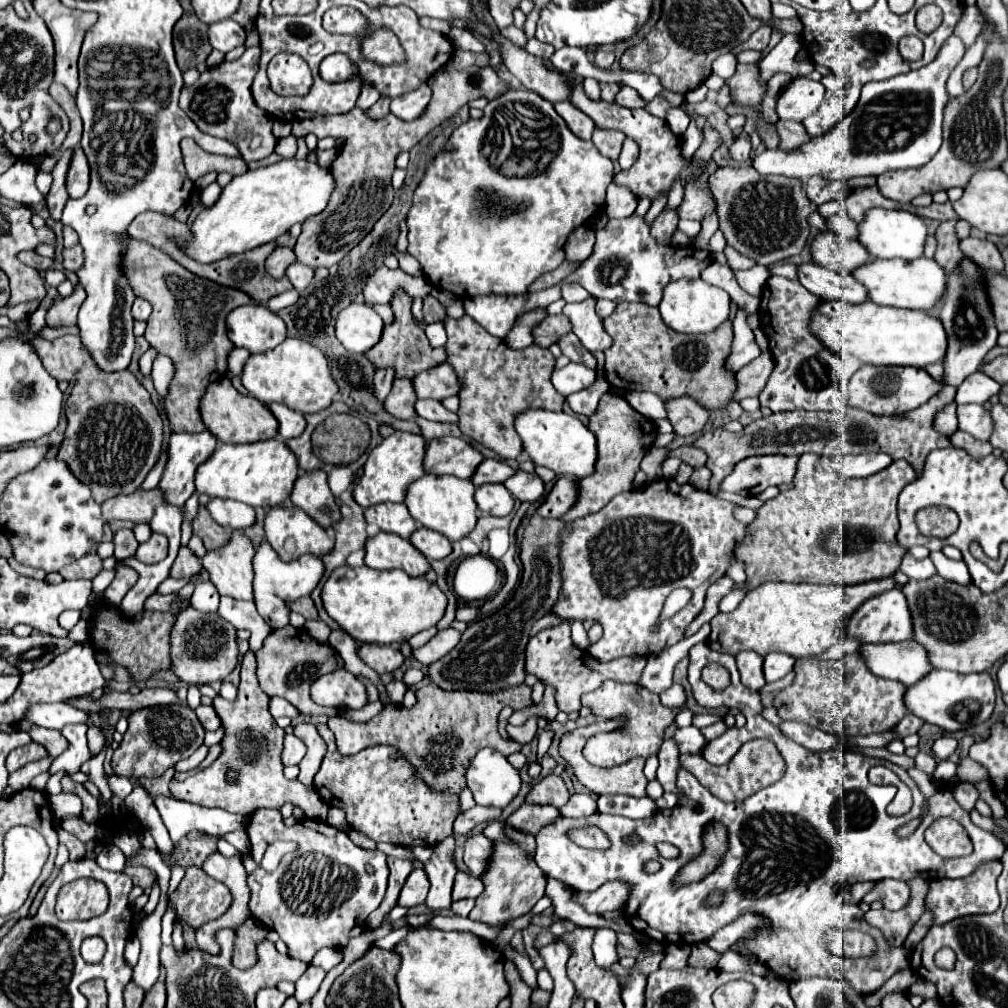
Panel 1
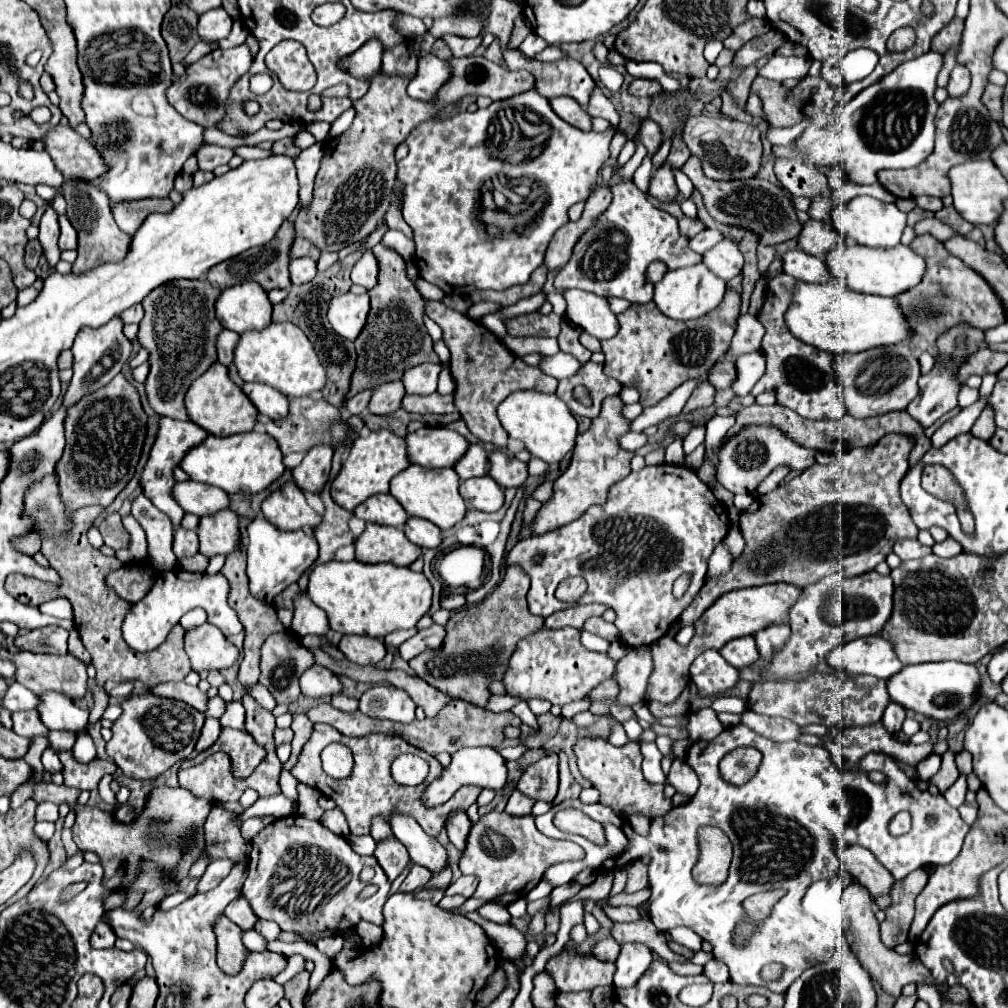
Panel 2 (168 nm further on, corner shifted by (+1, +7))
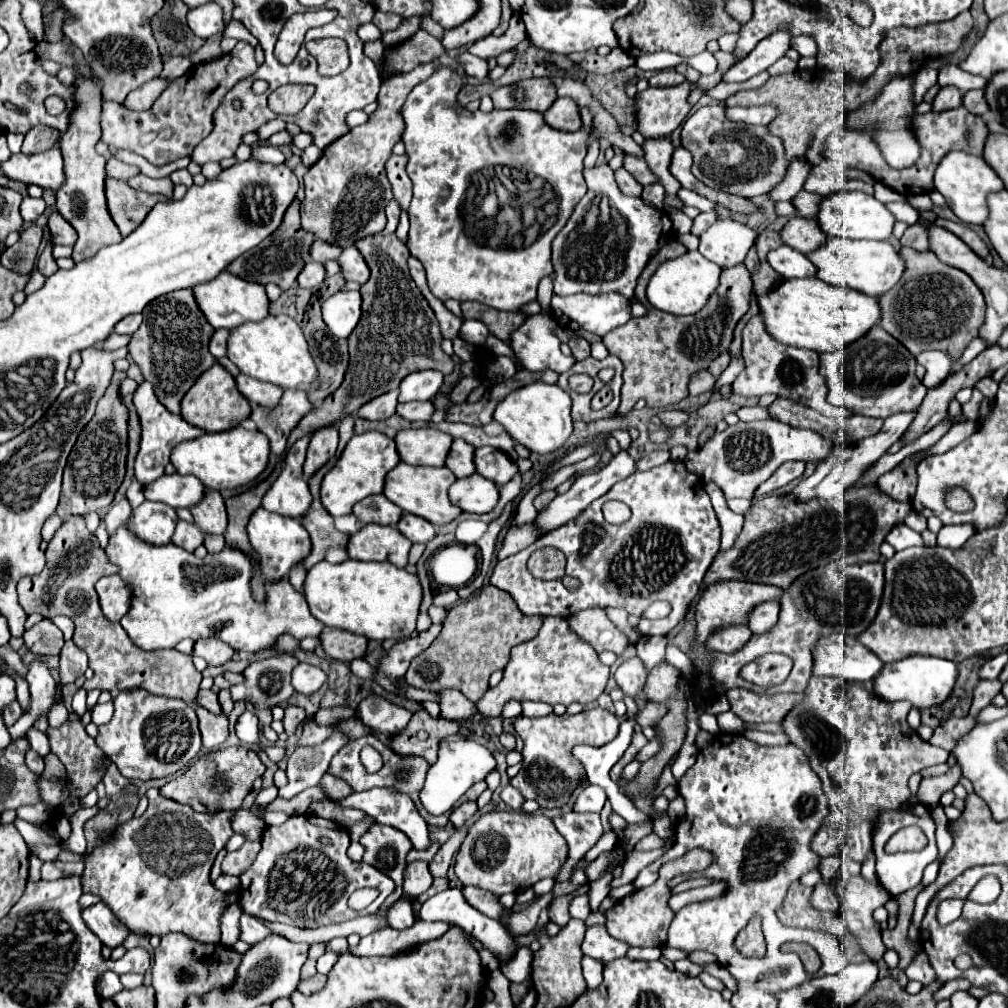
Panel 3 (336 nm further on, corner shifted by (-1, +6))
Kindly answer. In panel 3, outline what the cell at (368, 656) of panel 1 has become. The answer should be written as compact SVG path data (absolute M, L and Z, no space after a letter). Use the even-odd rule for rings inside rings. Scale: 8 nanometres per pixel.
M324 629L320 643L324 651L338 661L350 663L354 659L364 659L368 651L368 639L362 635L346 633L340 629Z

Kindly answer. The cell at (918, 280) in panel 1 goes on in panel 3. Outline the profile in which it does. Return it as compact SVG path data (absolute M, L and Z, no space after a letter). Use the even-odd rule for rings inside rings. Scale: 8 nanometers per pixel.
M894 236L886 241L834 237L834 239L828 239L826 245L822 245L820 249L808 253L808 259L818 267L816 277L822 279L824 283L838 285L838 287L850 287L854 291L880 297L900 281L906 269L906 263L899 249L899 241Z

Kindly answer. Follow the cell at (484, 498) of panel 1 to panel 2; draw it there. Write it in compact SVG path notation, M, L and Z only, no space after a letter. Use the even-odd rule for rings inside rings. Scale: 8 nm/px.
M468 478L460 484L460 496L464 502L480 512L496 512L504 504L504 490L490 478Z

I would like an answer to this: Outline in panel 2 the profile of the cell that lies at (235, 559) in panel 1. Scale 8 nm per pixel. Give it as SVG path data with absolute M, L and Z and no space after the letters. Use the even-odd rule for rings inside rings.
M226 508L212 516L200 518L198 526L200 536L200 552L204 556L214 554L230 554L240 546L240 530L238 530L238 516Z

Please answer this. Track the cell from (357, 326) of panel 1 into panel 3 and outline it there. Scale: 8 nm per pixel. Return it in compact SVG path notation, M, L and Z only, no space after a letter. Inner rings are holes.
M338 291L322 305L322 317L330 333L348 339L362 315L362 297L358 291Z

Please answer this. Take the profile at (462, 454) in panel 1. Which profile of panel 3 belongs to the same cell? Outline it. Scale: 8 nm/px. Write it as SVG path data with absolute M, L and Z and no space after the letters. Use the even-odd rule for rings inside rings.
M434 427L404 429L396 437L396 449L404 463L442 467L454 437Z

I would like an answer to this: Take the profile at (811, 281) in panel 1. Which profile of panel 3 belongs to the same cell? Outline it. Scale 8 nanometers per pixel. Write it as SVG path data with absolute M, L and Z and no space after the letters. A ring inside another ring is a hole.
M782 245L782 247L774 249L774 251L770 251L768 253L768 263L784 279L792 279L792 277L816 277L816 271L818 271L804 253L792 249L788 245Z

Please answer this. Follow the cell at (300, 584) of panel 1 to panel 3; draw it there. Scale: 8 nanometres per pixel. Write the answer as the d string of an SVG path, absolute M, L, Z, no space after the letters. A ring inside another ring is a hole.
M260 507L250 517L248 537L250 537L252 547L260 555L260 569L262 569L266 583L278 583L278 581L286 579L288 573L292 571L292 567L296 567L298 563L302 563L308 557L310 547L312 547L310 535L306 533L306 529L302 529L302 523L298 519L270 513L264 507Z

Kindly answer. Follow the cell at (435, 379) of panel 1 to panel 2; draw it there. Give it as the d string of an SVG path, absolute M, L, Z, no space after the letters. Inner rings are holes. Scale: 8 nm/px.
M420 364L404 372L404 386L406 394L434 394L438 388L438 364Z

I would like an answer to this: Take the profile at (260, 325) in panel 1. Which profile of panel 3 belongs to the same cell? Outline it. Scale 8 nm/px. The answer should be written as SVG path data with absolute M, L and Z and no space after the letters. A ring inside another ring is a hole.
M222 271L214 281L208 281L206 285L196 285L194 297L214 329L236 329L246 321L262 321L268 317L270 299L264 291L264 285L238 279L226 271Z

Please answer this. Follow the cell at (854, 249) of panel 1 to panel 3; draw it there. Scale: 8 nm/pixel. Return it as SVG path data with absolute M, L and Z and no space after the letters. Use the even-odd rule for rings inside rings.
M794 217L786 223L780 235L786 245L790 245L796 251L802 251L804 255L808 255L810 251L816 251L826 243L826 233L820 229L816 219Z

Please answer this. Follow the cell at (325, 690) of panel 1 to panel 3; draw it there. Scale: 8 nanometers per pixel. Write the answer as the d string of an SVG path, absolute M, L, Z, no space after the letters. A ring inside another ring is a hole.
M300 663L292 673L292 685L302 695L316 693L324 683L328 681L328 675L310 663Z

